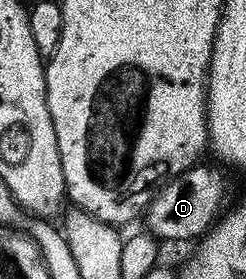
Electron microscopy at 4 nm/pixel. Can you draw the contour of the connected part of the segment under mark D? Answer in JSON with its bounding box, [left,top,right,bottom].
[144,165,226,241]

